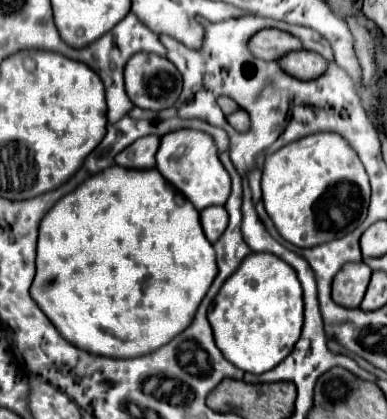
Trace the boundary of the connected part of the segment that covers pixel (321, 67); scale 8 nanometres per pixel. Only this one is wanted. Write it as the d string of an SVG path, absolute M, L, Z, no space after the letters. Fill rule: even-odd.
M293 50L291 54L281 56L279 66L283 72L287 72L293 78L299 80L313 80L325 72L325 58L311 50Z

